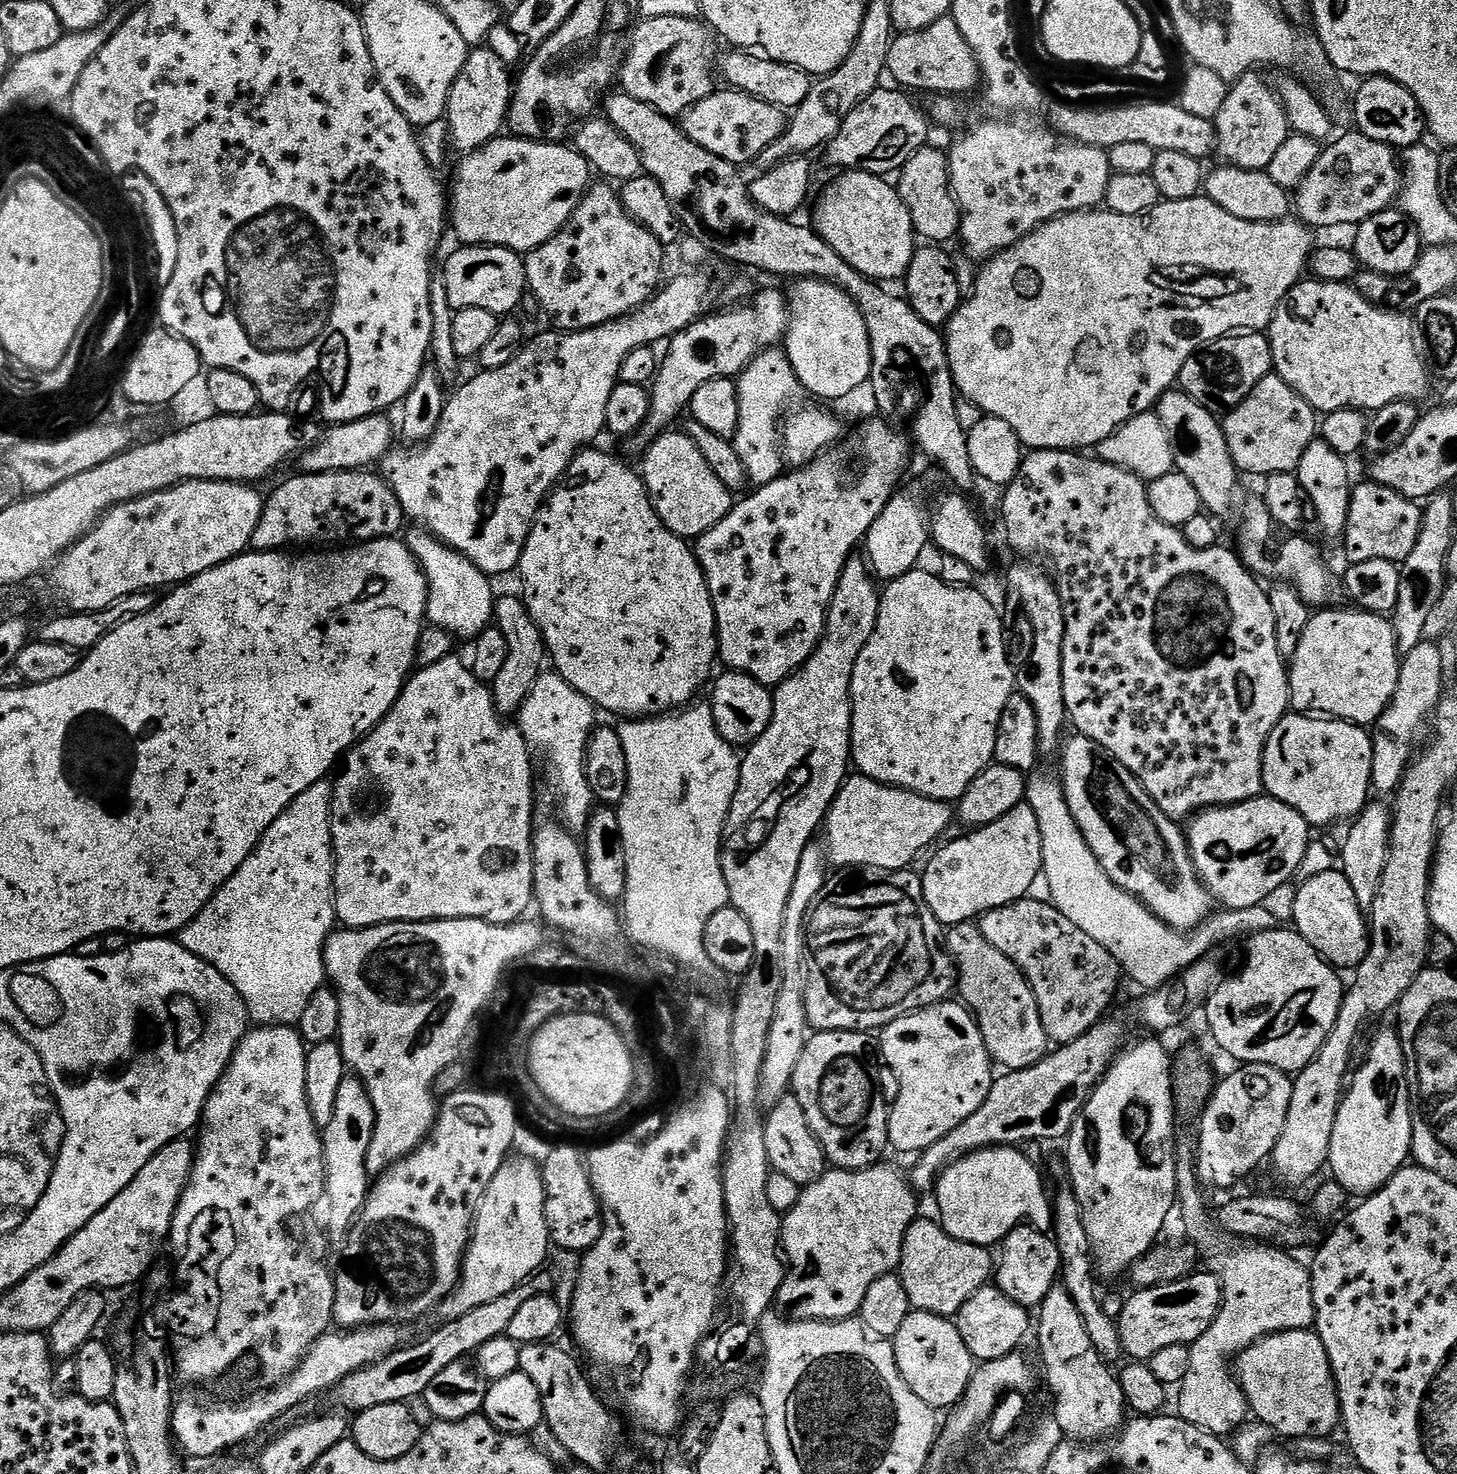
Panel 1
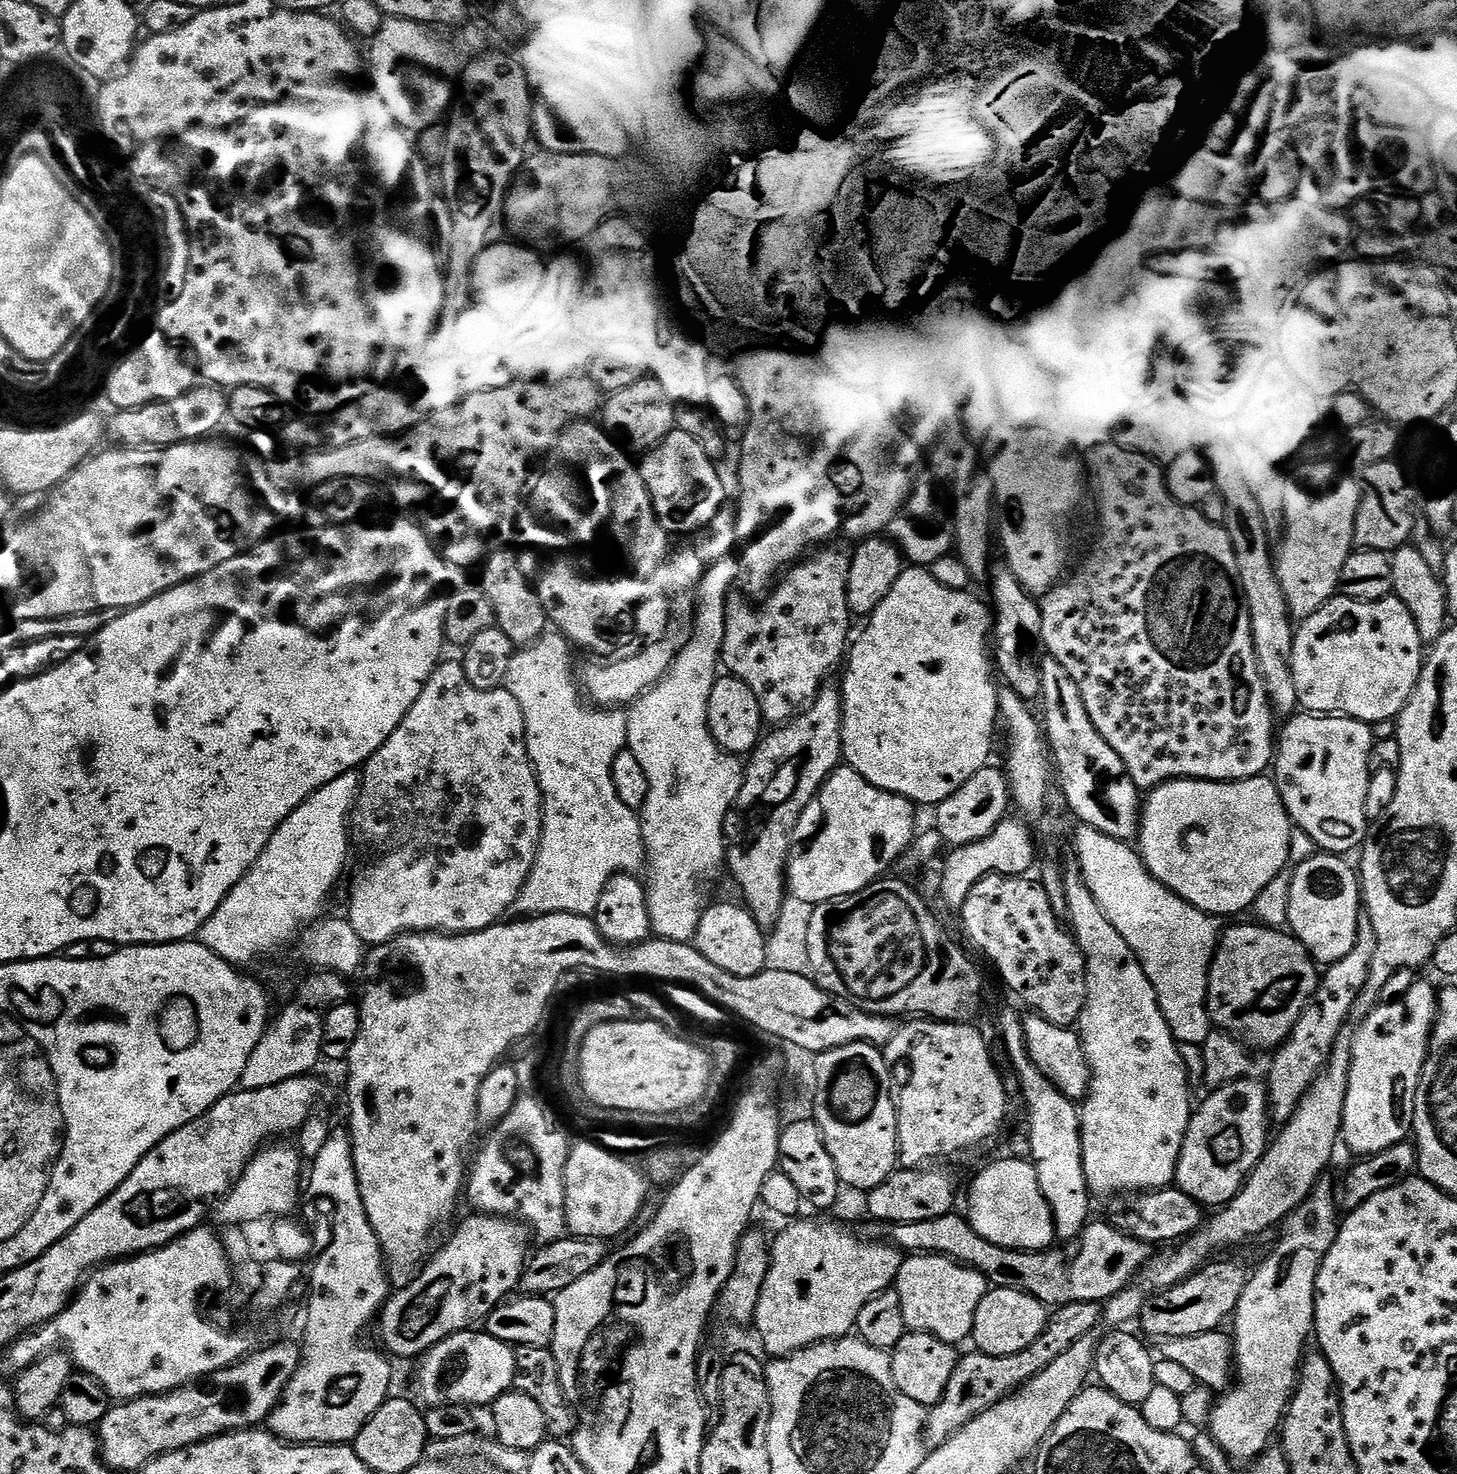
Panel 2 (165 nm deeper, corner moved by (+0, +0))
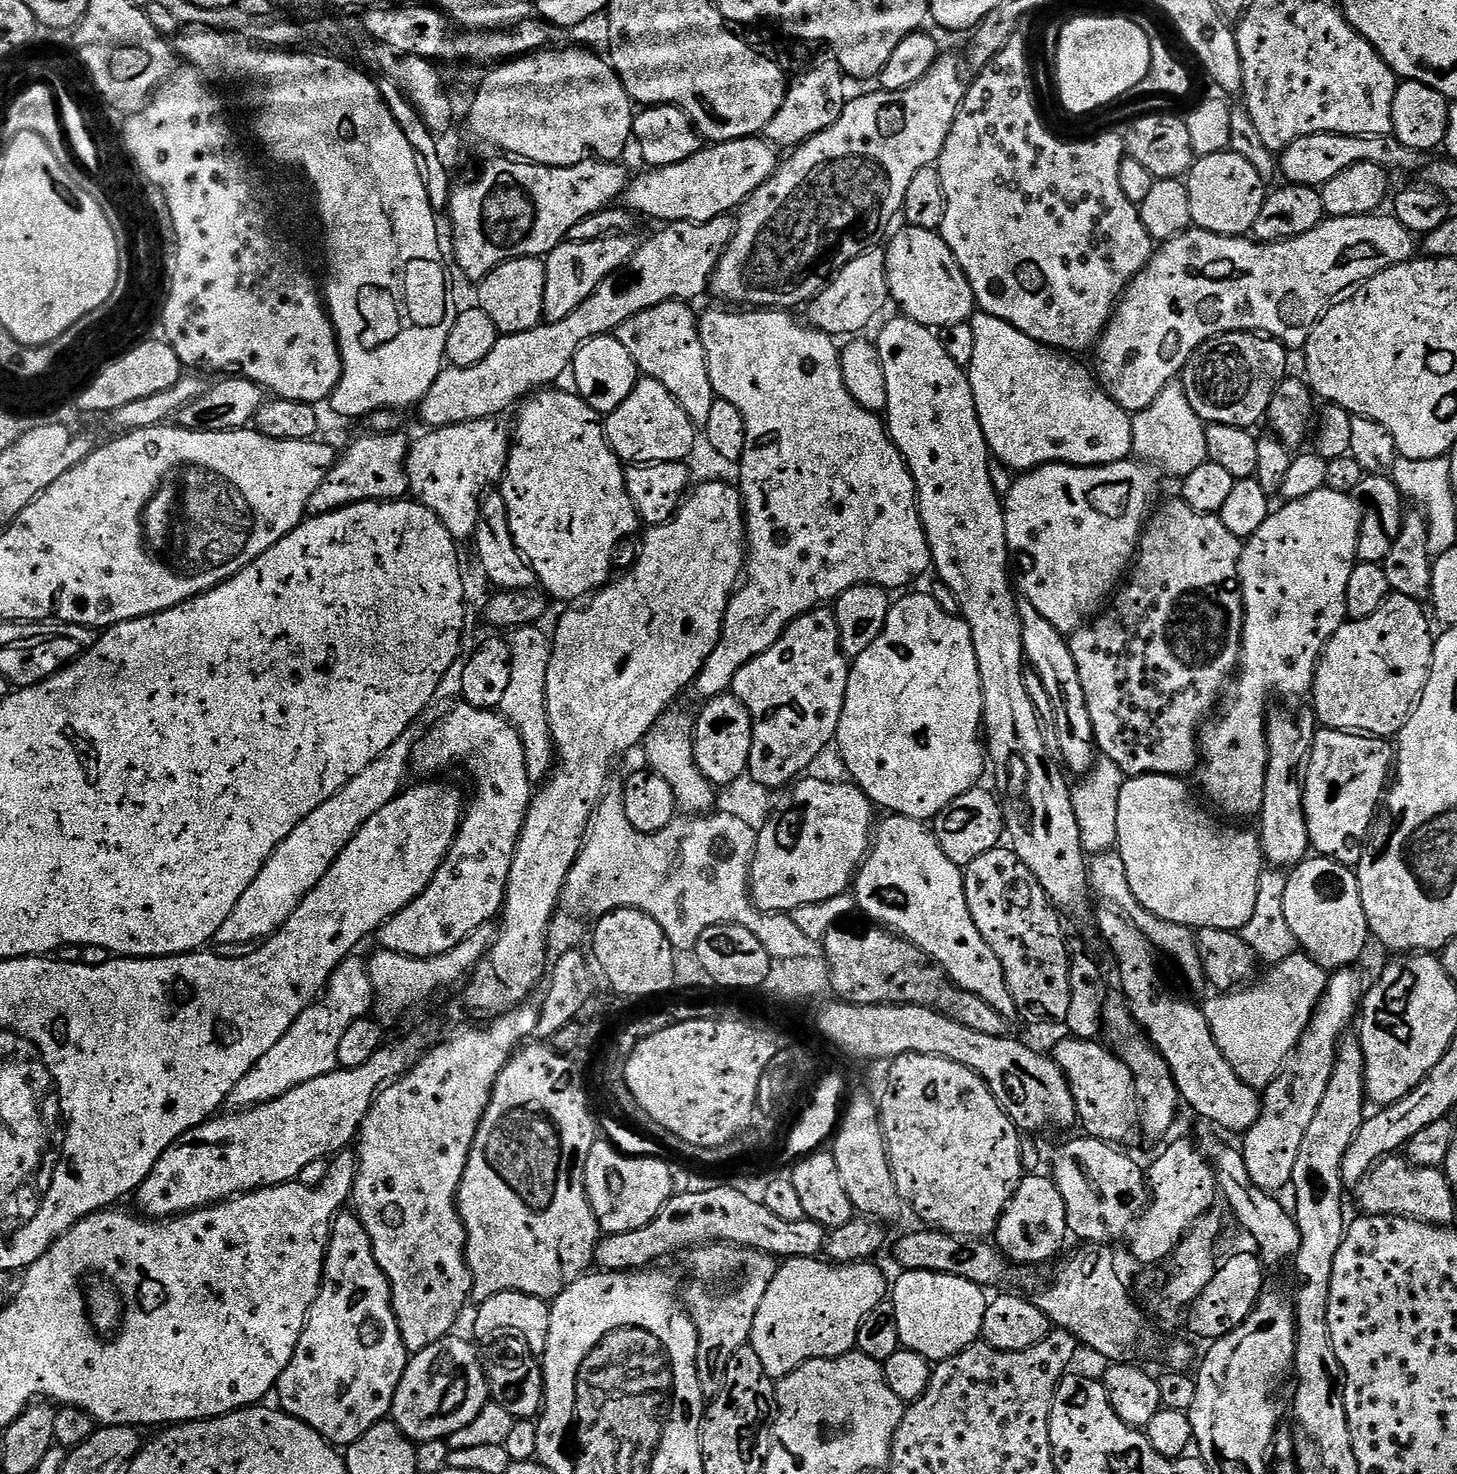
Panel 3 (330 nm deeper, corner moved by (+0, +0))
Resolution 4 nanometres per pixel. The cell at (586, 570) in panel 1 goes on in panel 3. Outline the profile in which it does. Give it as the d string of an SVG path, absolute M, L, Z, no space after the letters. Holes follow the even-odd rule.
M556 390L537 391L519 405L520 417L510 444L502 491L510 534L514 534L518 550L534 570L539 587L553 601L580 602L609 583L616 547L635 530L638 517L626 490L625 465L608 444L601 413L594 411L575 391L552 391Z

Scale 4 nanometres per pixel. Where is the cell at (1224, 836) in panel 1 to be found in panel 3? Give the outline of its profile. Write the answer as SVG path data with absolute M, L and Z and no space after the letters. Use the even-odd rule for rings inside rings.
M1130 776L1122 786L1122 794L1118 794L1118 838L1116 848L1122 858L1122 866L1126 866L1126 878L1130 882L1130 890L1134 898L1150 914L1158 919L1175 924L1184 924L1187 928L1199 930L1201 928L1217 928L1227 932L1236 932L1250 922L1251 914L1254 913L1255 903L1258 899L1258 886L1260 873L1266 868L1264 848L1260 845L1260 837L1255 831L1247 832L1244 828L1231 828L1228 824L1219 824L1208 812L1203 812L1196 805L1190 789L1184 785L1183 779L1175 776Z

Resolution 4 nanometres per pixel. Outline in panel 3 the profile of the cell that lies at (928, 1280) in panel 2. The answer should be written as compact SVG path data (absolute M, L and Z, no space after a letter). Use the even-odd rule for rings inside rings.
M904 1270L899 1274L901 1276L897 1280L894 1280L894 1283L891 1285L890 1299L894 1306L894 1315L898 1317L898 1338L900 1339L901 1348L909 1348L914 1354L922 1354L922 1358L926 1358L929 1362L939 1362L948 1360L951 1356L956 1356L959 1352L966 1350L971 1344L977 1343L981 1339L983 1319L986 1318L990 1300L986 1295L985 1289L981 1288L979 1284L970 1282L961 1276L951 1276L950 1274L942 1274L941 1272L909 1272Z

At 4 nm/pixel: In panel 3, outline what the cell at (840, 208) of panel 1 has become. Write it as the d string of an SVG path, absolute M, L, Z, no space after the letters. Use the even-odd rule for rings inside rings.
M904 226L904 229L886 244L884 253L886 258L886 274L888 275L888 294L893 305L897 304L903 315L909 316L914 322L933 330L943 330L950 326L967 324L971 321L977 311L976 295L970 290L970 282L958 266L950 246L946 246L944 239L940 237L939 231L931 232L921 228Z

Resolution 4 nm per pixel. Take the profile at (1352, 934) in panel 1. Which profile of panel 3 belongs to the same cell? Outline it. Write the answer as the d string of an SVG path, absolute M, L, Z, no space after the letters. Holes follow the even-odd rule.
M1319 854L1305 858L1287 873L1285 894L1286 923L1294 930L1294 938L1302 949L1305 957L1309 956L1312 964L1317 964L1329 970L1347 968L1355 965L1356 959L1364 952L1364 947L1370 941L1366 914L1362 910L1362 894L1358 890L1356 873L1347 864L1339 864L1327 856Z

